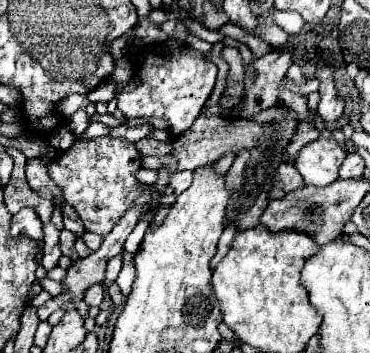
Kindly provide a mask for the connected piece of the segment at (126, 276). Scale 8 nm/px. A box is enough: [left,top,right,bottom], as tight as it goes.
[116,251,136,308]

